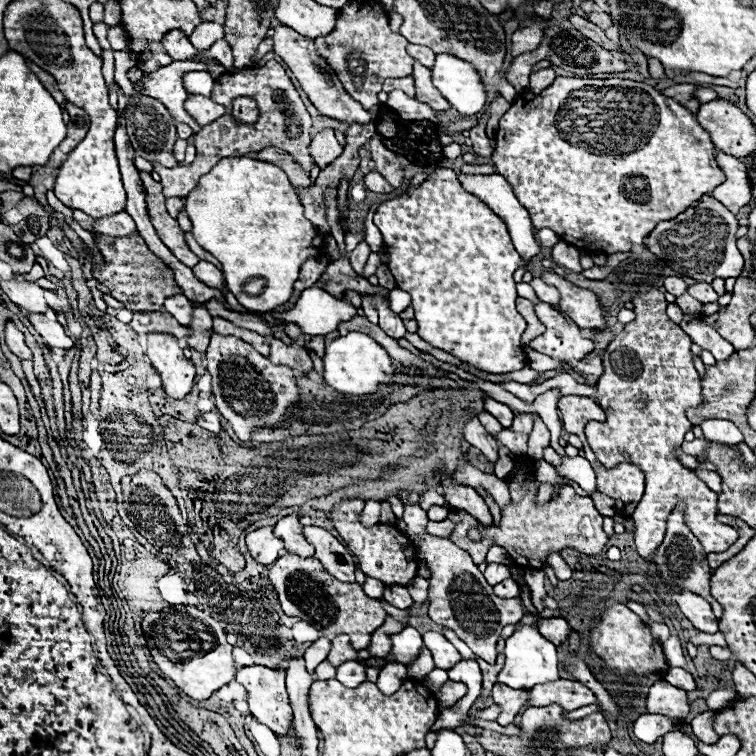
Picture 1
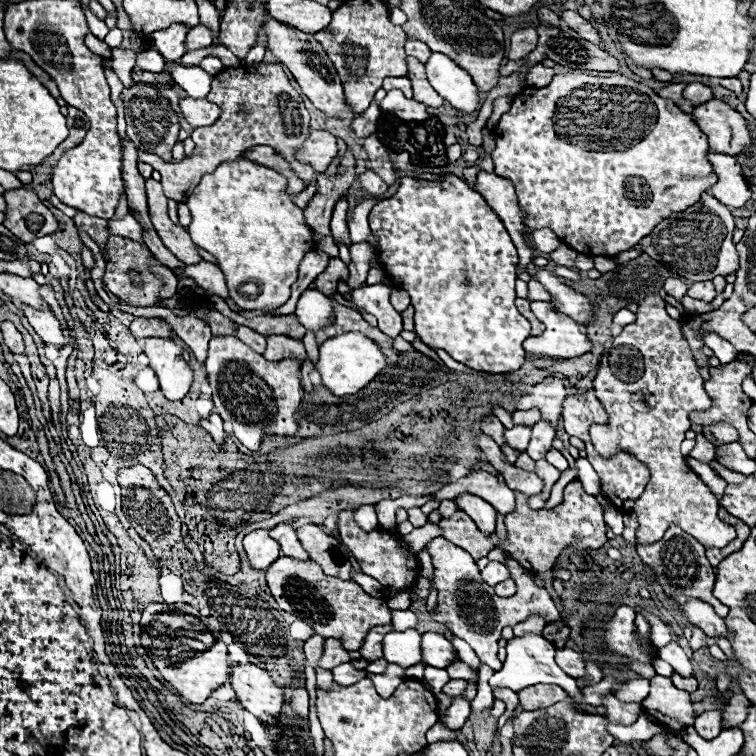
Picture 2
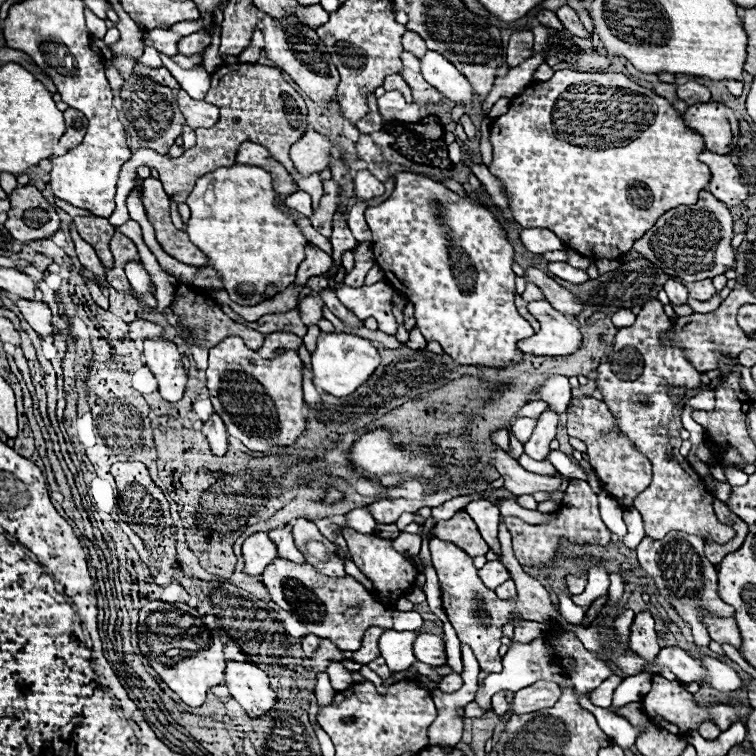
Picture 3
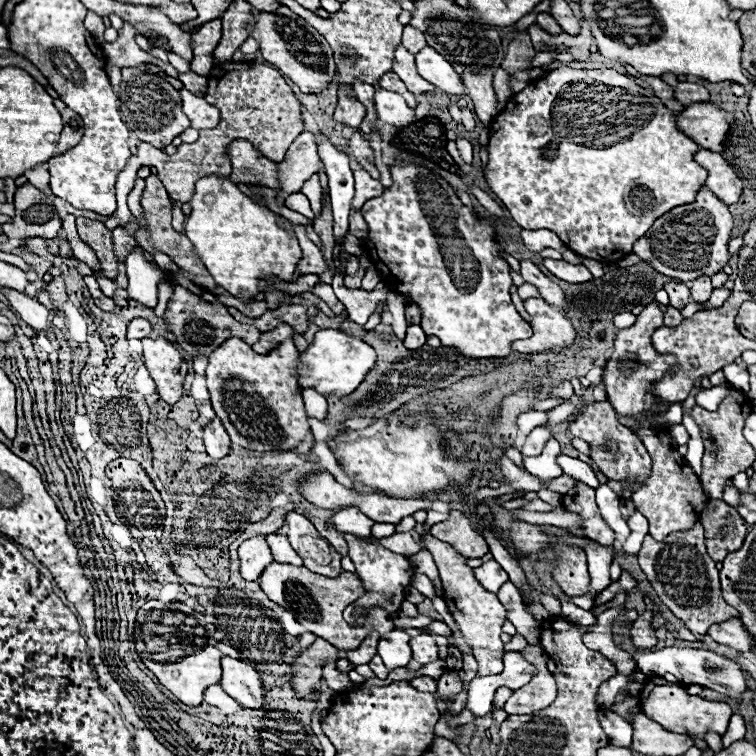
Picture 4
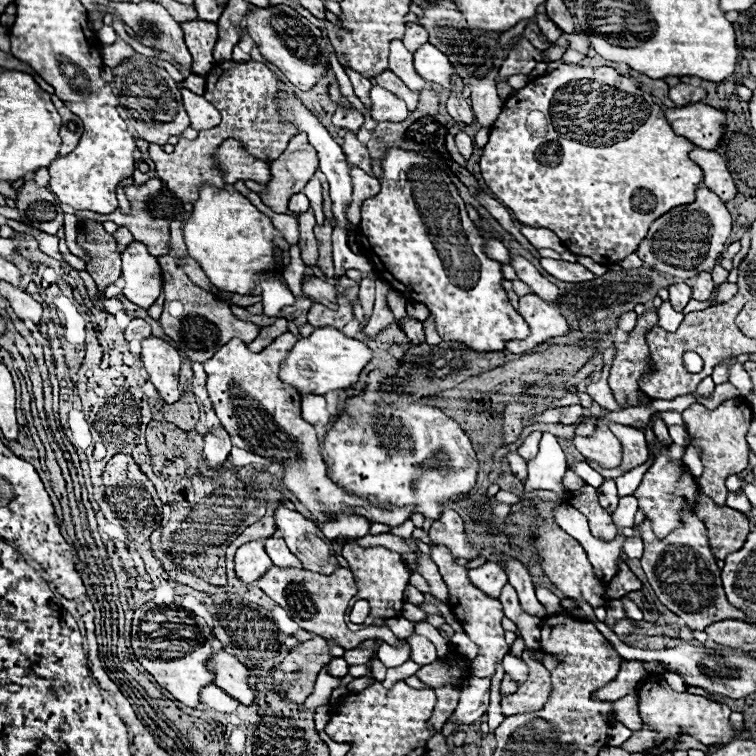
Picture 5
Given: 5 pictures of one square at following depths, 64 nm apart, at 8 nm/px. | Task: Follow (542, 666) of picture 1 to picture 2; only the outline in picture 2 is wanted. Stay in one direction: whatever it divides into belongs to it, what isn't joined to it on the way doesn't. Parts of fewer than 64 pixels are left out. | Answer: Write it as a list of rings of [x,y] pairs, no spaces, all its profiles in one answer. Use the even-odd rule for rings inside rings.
[[[526,634],[522,638],[508,640],[506,652],[508,652],[508,656],[504,660],[502,670],[490,676],[492,688],[510,688],[510,690],[518,692],[518,690],[524,690],[532,684],[560,684],[572,698],[576,698],[578,702],[582,700],[582,694],[580,694],[580,688],[576,686],[576,680],[570,678],[568,674],[564,674],[564,670],[558,668],[558,664],[554,662],[556,646],[550,640],[536,636],[536,634]]]

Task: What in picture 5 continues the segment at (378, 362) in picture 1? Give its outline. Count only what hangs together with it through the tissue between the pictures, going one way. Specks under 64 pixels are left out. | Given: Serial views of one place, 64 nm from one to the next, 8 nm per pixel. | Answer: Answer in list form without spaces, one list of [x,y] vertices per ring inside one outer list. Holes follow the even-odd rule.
[[[332,326],[316,328],[308,338],[300,338],[280,364],[280,380],[294,386],[300,394],[326,394],[330,390],[352,386],[362,368],[370,362],[370,348],[354,338],[344,336]]]

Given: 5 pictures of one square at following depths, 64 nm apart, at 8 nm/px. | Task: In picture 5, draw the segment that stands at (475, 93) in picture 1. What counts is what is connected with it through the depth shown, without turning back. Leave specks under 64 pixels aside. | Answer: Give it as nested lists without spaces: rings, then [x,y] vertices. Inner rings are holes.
[[[430,42],[422,44],[414,52],[414,68],[424,80],[432,80],[440,84],[442,88],[450,88],[450,76],[452,76],[452,66],[436,46]]]

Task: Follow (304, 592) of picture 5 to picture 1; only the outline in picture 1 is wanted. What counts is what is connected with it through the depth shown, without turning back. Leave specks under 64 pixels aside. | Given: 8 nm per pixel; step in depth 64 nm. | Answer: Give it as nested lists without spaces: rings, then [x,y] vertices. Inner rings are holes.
[[[284,554],[280,556],[268,574],[282,610],[288,616],[298,616],[300,620],[306,620],[316,630],[320,630],[324,636],[338,636],[348,634],[350,646],[356,650],[364,650],[370,644],[372,632],[386,622],[386,610],[380,600],[374,600],[364,594],[360,584],[340,582],[328,572],[324,572],[324,566],[314,558],[302,558],[296,554]]]

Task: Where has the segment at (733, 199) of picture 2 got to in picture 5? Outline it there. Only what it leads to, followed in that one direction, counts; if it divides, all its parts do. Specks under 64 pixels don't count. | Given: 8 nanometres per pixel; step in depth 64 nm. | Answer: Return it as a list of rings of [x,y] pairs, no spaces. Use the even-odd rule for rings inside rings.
[[[694,148],[690,152],[690,158],[702,168],[704,180],[702,184],[710,188],[714,194],[718,194],[724,202],[732,200],[736,196],[736,186],[732,180],[732,174],[726,168],[726,162],[722,156],[714,150],[704,150],[704,148]]]

